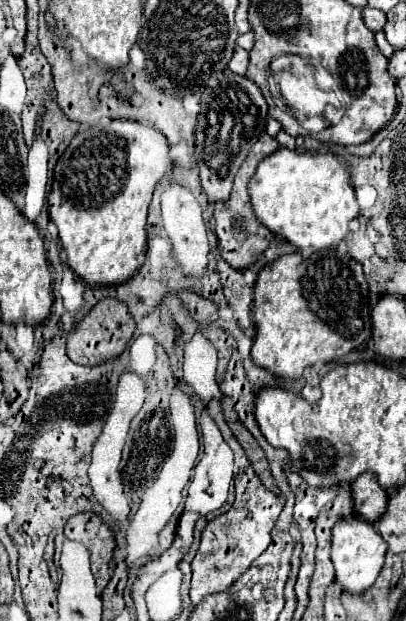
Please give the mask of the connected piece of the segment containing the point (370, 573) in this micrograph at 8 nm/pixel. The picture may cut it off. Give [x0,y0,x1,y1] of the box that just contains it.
[332,517,386,595]

